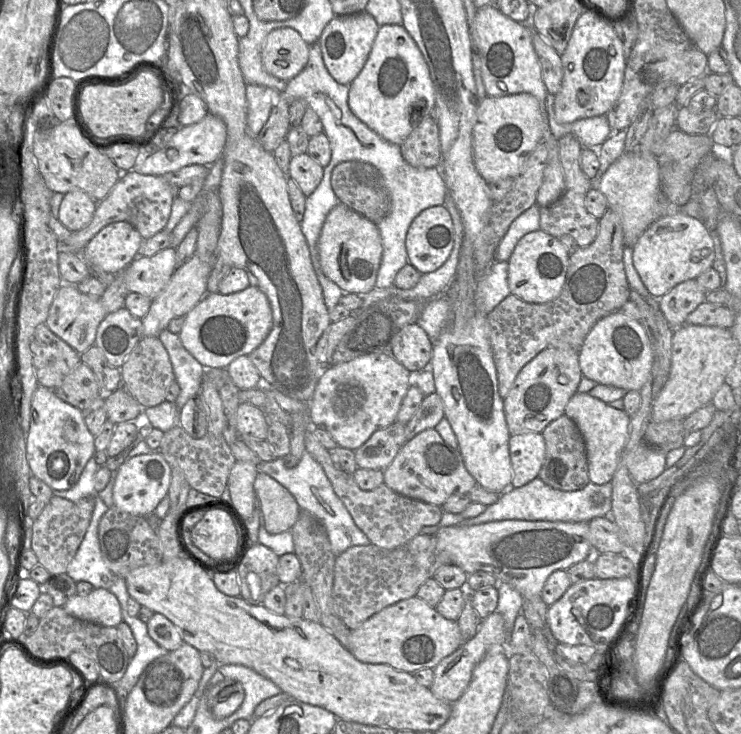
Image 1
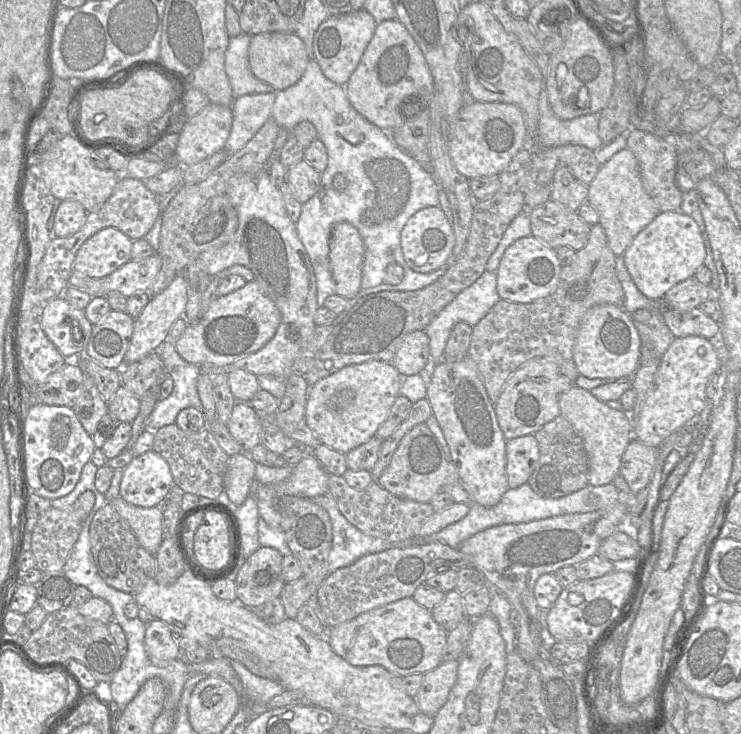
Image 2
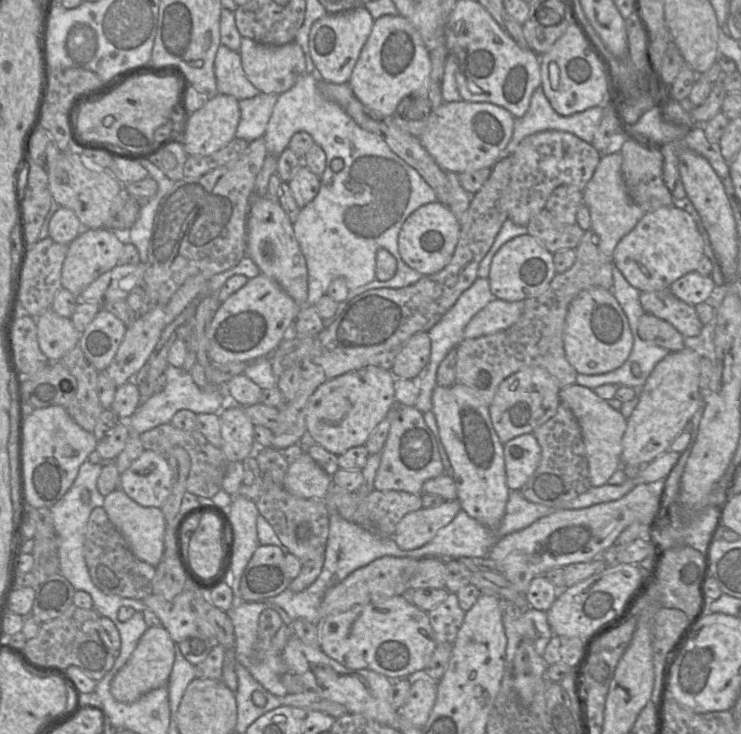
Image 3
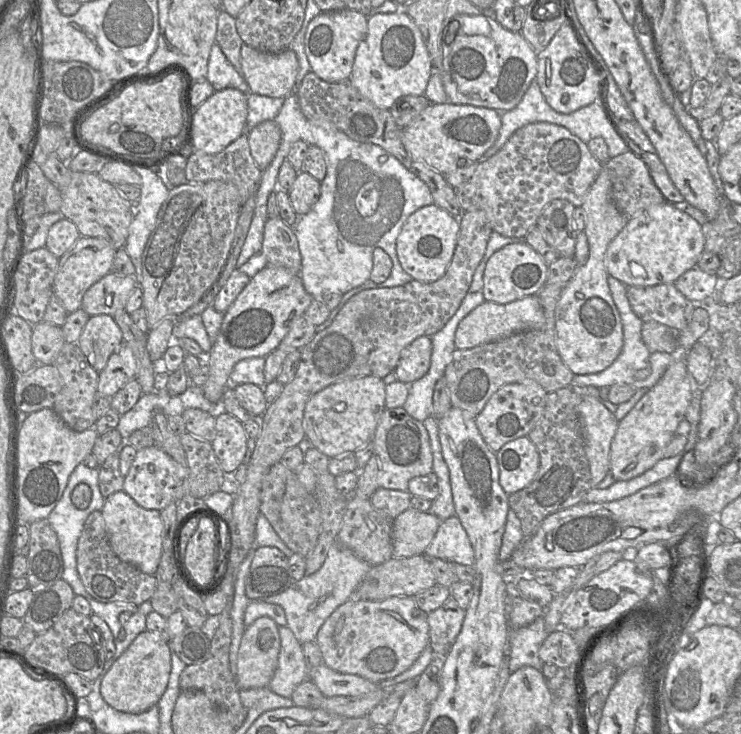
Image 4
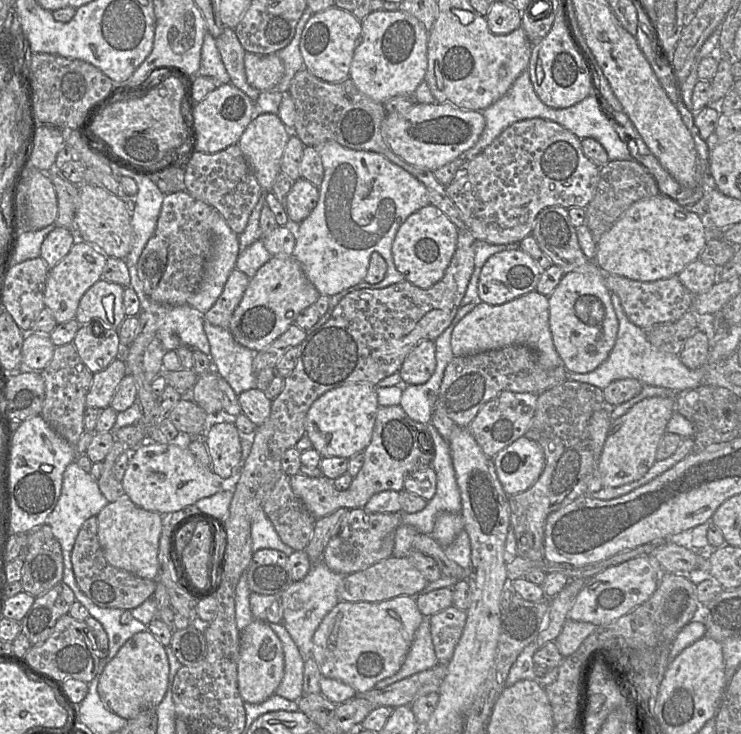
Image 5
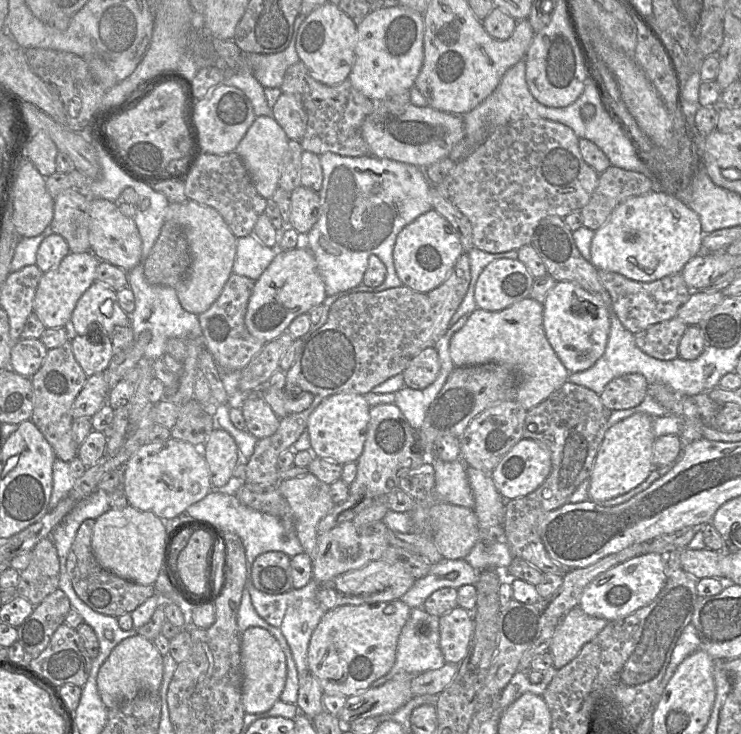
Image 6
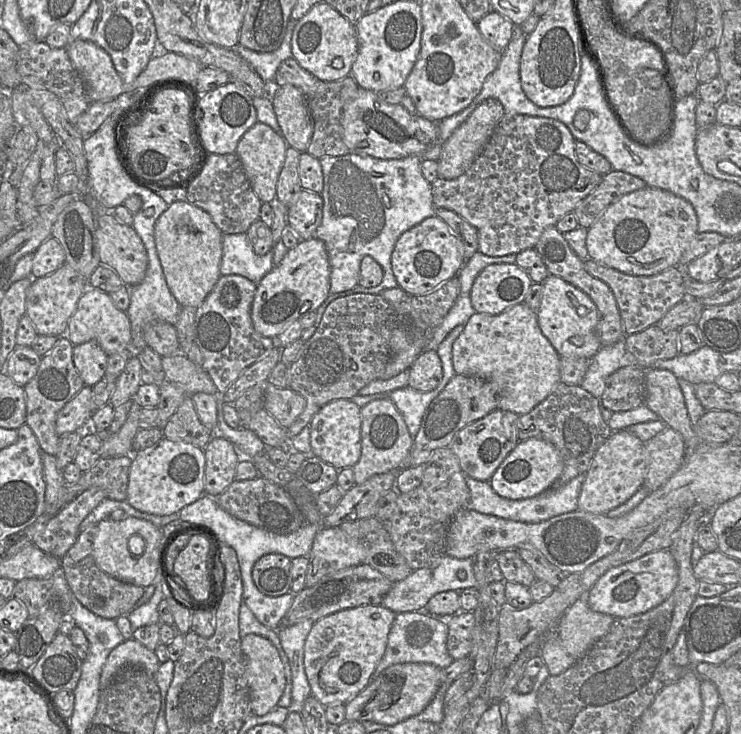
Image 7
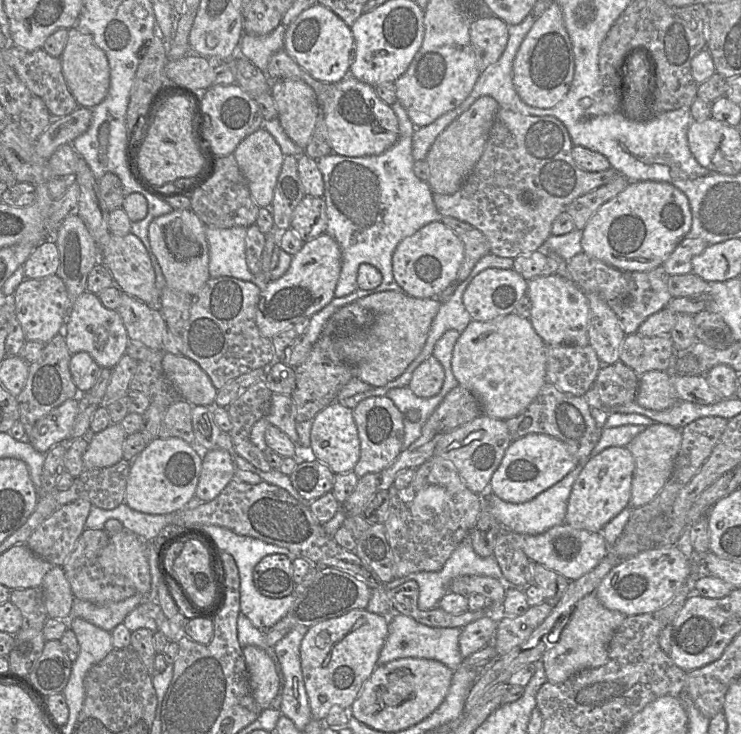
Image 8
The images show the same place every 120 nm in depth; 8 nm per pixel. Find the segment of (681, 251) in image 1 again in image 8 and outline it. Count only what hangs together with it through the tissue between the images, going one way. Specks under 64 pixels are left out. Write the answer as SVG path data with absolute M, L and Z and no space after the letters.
M630 181L617 196L604 203L582 230L582 252L623 271L650 271L669 258L677 245L688 235L692 212L687 196L667 182Z

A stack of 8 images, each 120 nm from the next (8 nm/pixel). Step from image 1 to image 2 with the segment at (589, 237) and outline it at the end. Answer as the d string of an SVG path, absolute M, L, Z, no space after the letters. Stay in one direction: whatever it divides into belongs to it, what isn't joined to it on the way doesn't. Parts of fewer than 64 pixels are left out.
M552 199L531 209L529 217L532 235L553 249L569 246L578 251L588 242L591 225Z

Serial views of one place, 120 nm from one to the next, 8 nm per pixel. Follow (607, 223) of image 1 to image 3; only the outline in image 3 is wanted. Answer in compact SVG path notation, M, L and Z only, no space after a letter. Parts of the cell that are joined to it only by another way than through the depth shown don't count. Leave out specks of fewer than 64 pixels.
M592 230L584 232L575 251L576 260L570 269L556 274L544 292L523 301L523 311L515 324L494 334L464 339L456 347L455 383L468 387L483 405L491 405L504 379L527 367L546 369L561 388L576 384L578 372L566 359L563 342L568 307L583 290L601 287L612 291L613 262L599 252L598 238Z

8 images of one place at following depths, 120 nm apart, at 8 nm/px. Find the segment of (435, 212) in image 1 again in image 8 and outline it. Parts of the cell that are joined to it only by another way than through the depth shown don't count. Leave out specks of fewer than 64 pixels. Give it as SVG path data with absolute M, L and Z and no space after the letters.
M442 221L431 222L403 239L392 257L392 273L407 295L429 299L438 297L448 286L458 283L457 273L464 260L464 245Z

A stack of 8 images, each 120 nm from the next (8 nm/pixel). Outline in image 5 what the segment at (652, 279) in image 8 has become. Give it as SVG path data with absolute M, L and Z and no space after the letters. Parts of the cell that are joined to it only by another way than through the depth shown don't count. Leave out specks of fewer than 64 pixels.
M604 273L604 279L610 292L620 298L629 321L641 329L648 329L659 323L674 322L692 307L694 296L685 288L677 275L653 282L641 282Z

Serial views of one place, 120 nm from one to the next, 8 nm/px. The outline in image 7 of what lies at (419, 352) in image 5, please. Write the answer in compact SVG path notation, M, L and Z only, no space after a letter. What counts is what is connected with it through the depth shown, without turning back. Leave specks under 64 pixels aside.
M424 350L409 367L408 386L429 392L437 388L442 376L442 362L436 350Z

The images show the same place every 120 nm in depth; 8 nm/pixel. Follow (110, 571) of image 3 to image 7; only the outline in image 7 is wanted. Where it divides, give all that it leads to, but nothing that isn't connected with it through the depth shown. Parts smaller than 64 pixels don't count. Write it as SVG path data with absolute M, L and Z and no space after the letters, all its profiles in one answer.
M91 524L80 532L76 542L60 559L60 568L64 572L74 597L85 608L99 617L116 620L122 615L128 615L134 609L145 587L123 583L99 569L93 557L93 541L97 531L97 524Z

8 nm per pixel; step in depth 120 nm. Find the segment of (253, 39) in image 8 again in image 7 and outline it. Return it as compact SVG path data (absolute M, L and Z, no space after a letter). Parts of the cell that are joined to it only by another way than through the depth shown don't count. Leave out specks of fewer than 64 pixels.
M290 19L287 25L285 36L281 42L281 45L278 49L272 51L272 52L256 52L253 50L250 50L246 47L243 47L240 44L237 44L234 48L228 48L228 49L234 49L236 53L238 53L251 67L252 69L260 76L260 78L266 82L270 80L275 80L275 75L278 67L280 64L292 57L292 51L291 51L291 41L292 41L292 34L293 30L296 26L297 20Z

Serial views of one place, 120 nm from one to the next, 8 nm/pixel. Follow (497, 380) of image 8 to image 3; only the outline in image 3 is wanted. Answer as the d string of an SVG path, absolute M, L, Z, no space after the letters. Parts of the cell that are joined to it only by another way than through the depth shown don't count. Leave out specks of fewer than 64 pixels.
M493 299L469 321L464 339L477 338L508 329L519 319L523 301L507 302Z

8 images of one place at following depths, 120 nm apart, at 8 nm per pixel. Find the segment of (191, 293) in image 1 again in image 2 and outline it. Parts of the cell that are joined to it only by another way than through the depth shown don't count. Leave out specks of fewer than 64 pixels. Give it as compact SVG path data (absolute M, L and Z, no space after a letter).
M185 273L177 274L167 288L150 298L140 315L134 319L133 333L124 355L124 364L141 360L155 351L165 341L174 322L184 316L188 300L187 289L188 282Z

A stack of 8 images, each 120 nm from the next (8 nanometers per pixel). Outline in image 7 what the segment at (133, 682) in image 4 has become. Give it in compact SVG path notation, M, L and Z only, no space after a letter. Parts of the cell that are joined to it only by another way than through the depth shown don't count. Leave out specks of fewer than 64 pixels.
M131 638L116 646L108 655L100 675L100 690L107 687L113 676L125 666L136 666L154 676L160 662L154 651Z

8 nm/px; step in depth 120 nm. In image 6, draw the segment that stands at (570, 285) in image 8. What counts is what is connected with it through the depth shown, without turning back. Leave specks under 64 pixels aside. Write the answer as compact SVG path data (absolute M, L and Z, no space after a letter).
M557 282L543 303L546 338L570 373L587 370L604 354L610 326L610 312L603 302L573 282Z

